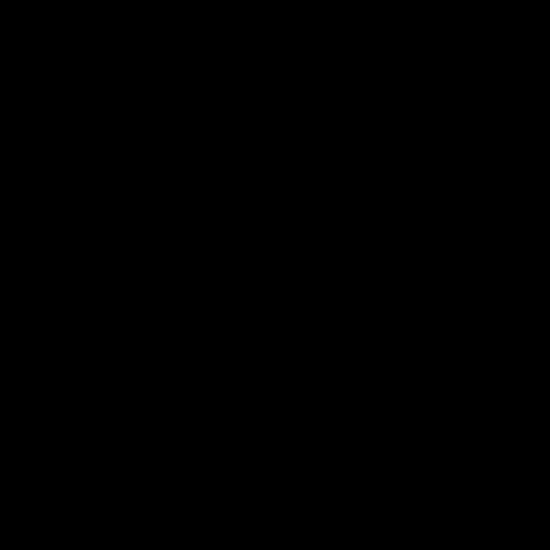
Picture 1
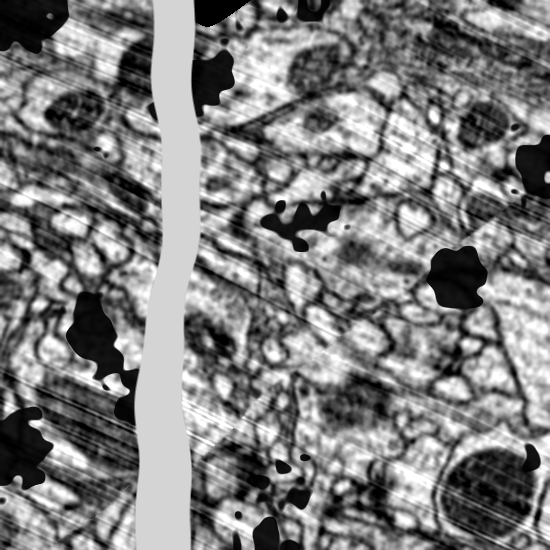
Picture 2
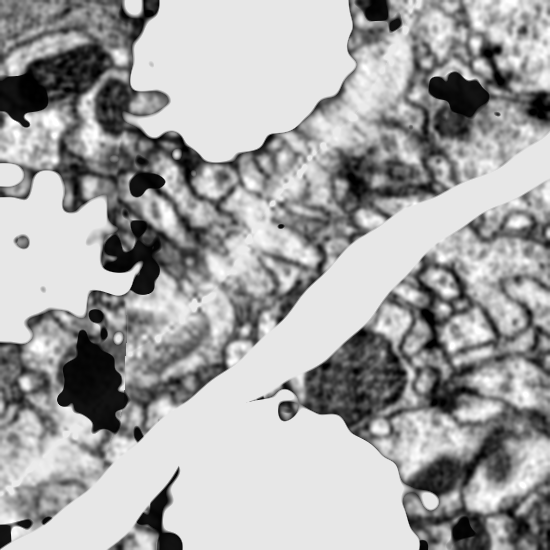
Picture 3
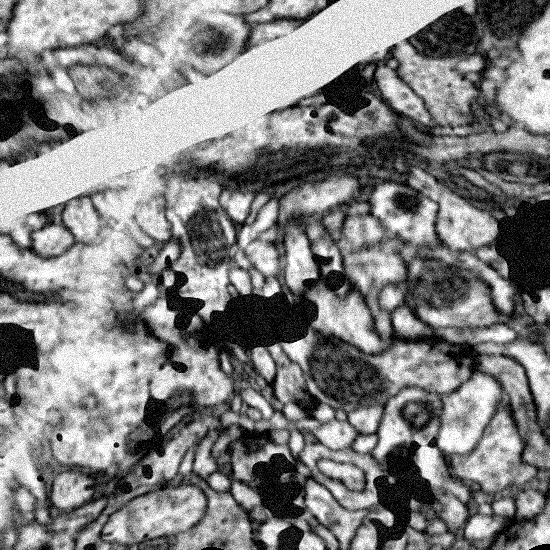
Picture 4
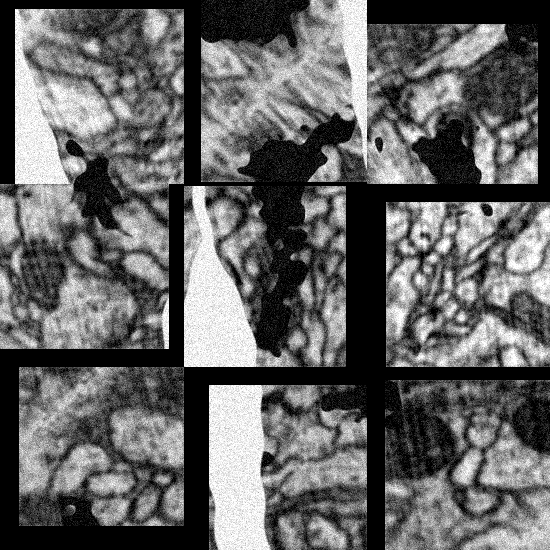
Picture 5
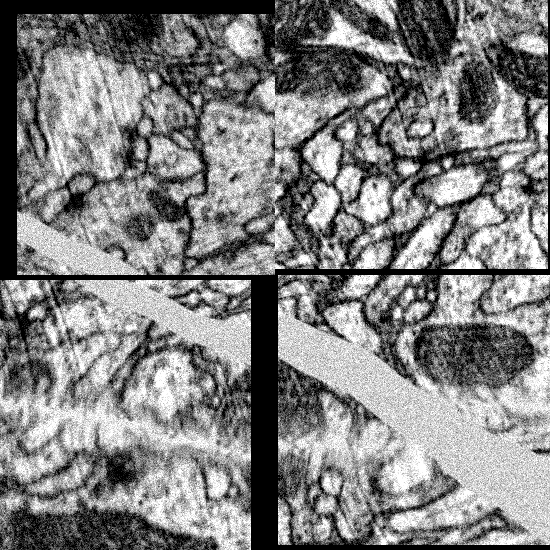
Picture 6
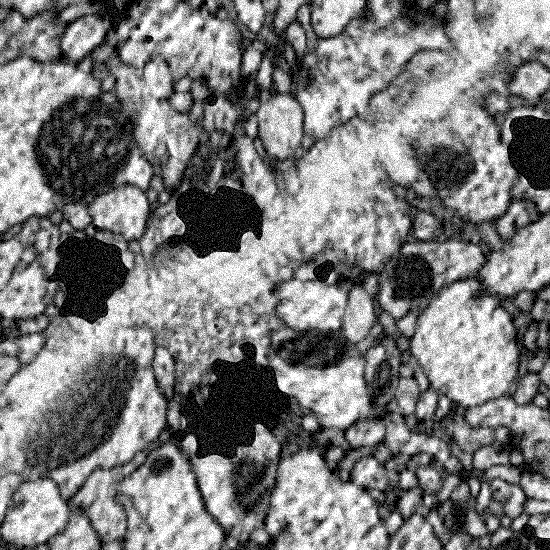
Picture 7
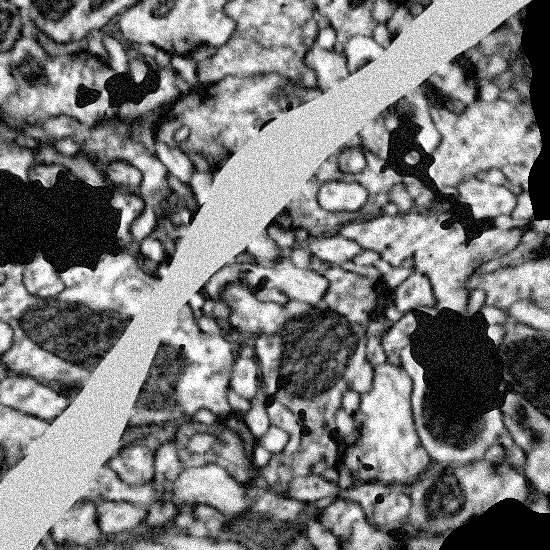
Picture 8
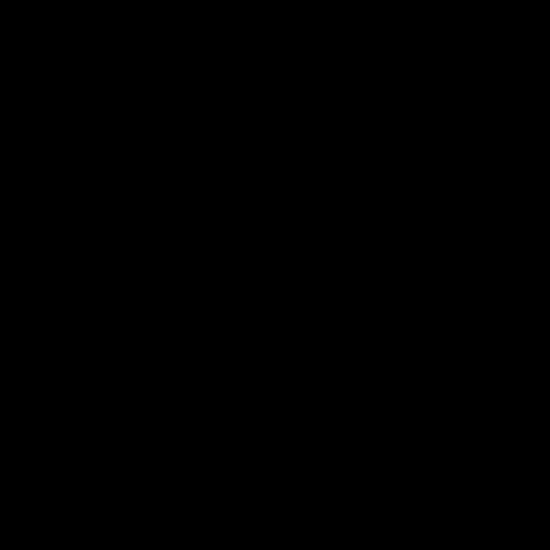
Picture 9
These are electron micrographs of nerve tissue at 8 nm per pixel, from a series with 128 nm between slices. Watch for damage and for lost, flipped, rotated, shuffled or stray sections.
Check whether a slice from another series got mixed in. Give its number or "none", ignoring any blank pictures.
7

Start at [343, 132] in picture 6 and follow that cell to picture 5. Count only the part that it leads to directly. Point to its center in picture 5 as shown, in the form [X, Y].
[295, 117]

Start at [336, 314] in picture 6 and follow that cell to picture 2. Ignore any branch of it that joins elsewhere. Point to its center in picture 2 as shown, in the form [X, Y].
[273, 352]

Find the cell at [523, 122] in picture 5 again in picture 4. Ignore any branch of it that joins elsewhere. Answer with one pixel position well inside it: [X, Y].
[364, 420]

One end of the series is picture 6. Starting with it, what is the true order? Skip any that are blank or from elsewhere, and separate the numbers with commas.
6, 3, 8, 2, 4, 5

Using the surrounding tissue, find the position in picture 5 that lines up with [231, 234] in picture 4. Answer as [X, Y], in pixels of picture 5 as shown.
[15, 270]

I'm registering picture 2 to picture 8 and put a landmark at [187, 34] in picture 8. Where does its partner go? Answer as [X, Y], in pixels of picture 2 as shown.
[340, 151]

